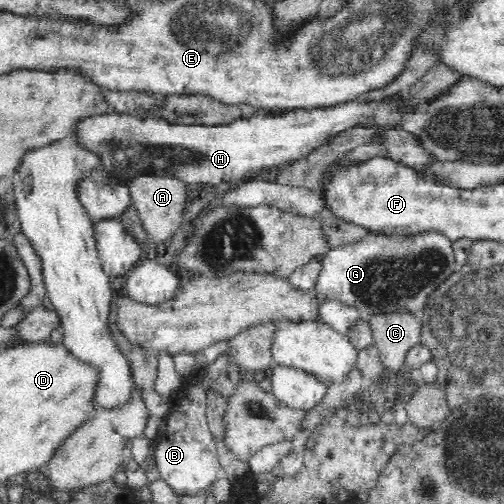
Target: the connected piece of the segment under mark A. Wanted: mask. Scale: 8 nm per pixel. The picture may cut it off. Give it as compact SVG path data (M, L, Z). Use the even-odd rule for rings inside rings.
M172 174L138 175L128 182L132 204L136 207L138 216L148 233L148 249L150 244L160 244L168 241L175 234L184 218L186 208L186 183Z

